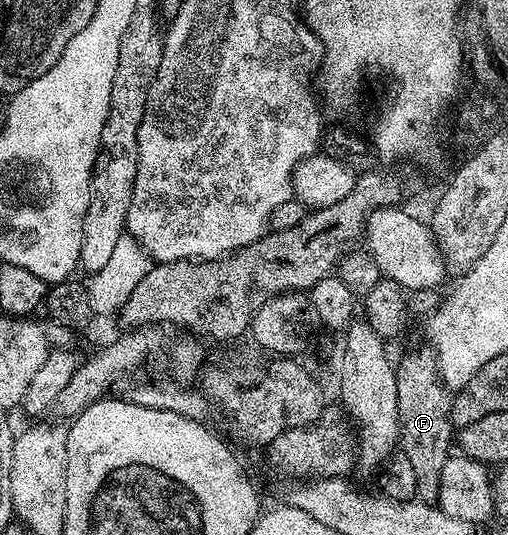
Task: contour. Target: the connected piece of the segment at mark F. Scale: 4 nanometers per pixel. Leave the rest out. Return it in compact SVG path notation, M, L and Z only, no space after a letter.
M428 346L413 348L395 364L397 373L397 405L399 406L399 451L407 454L411 470L415 470L416 499L424 504L437 504L440 494L440 475L444 463L451 455L450 444L455 438L455 425L451 419L453 396L441 381L437 369L437 355Z

